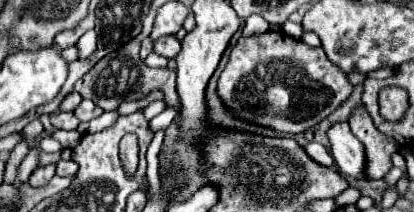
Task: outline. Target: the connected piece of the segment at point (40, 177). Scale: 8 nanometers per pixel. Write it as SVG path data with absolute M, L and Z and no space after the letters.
M45 165L45 167L39 167L39 169L31 175L29 183L31 183L33 187L47 185L47 183L53 179L53 175L55 175L55 165Z

